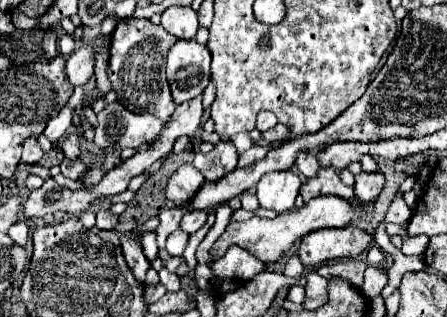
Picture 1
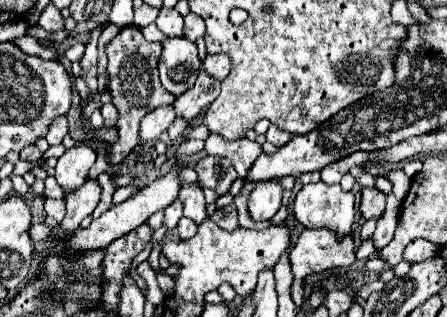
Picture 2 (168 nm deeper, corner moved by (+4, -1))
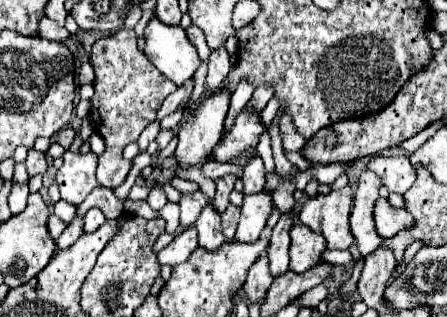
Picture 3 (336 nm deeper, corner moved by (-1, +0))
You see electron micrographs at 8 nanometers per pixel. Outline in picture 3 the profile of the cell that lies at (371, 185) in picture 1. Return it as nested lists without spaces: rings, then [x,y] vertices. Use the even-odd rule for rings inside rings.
[[[380,198],[376,202],[374,220],[376,220],[376,230],[378,230],[380,238],[392,238],[402,228],[414,226],[414,218],[410,216],[410,212],[400,210],[400,208],[392,208],[388,204],[388,200],[384,200],[384,198]]]

